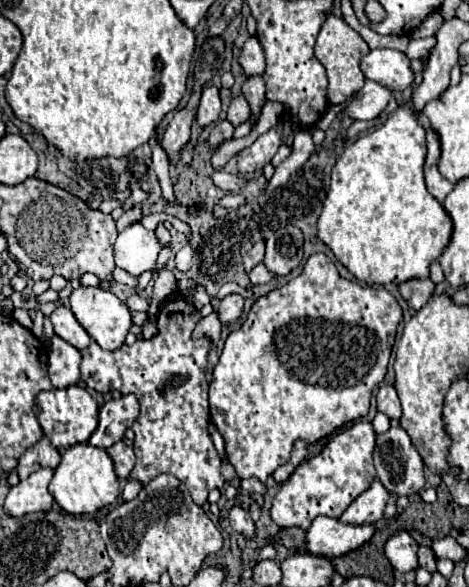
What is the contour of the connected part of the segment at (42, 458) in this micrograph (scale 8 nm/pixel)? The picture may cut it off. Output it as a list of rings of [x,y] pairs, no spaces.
[[[43,437],[41,441],[37,441],[33,447],[29,447],[21,459],[19,459],[19,465],[17,465],[17,473],[19,473],[19,479],[25,479],[29,477],[31,473],[35,473],[37,469],[41,467],[49,467],[49,469],[55,469],[61,461],[61,455],[55,447],[51,447],[49,439]]]

